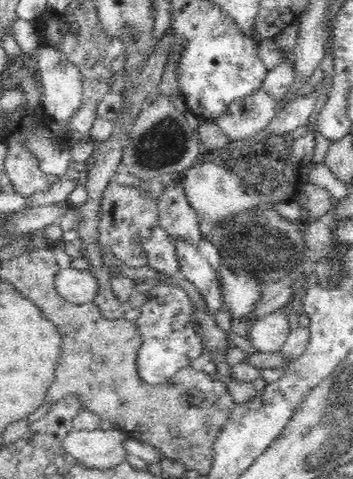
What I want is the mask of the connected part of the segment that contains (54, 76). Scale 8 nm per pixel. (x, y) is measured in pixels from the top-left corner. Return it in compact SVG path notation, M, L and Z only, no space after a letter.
M55 47L40 48L38 70L42 78L43 112L58 123L69 123L81 107L81 73L72 65L65 64Z

